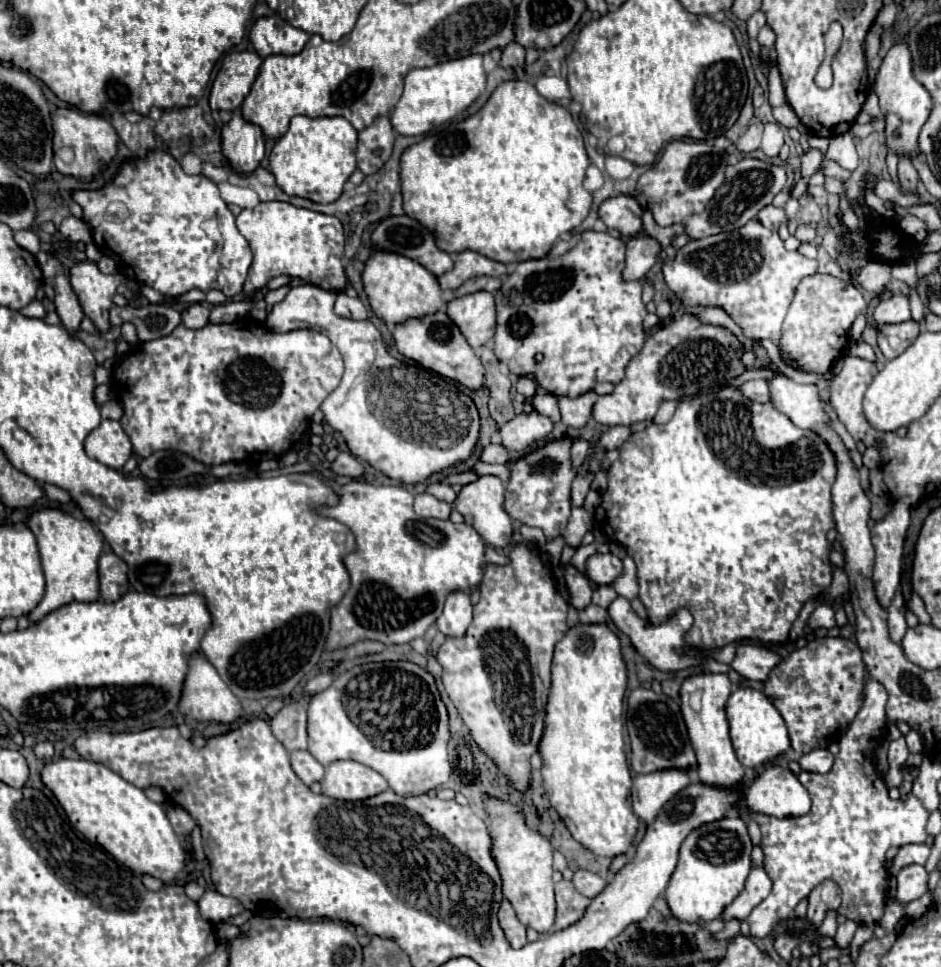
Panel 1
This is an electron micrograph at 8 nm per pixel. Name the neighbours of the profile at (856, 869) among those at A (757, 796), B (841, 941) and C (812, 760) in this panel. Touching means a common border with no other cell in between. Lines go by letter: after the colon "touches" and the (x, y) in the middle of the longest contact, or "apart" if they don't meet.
A: touches (790, 816)
B: touches (853, 920)
C: touches (820, 772)

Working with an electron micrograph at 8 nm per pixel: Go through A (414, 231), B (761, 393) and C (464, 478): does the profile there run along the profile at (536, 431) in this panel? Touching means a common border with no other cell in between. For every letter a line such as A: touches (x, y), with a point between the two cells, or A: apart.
A: apart
B: apart
C: apart

